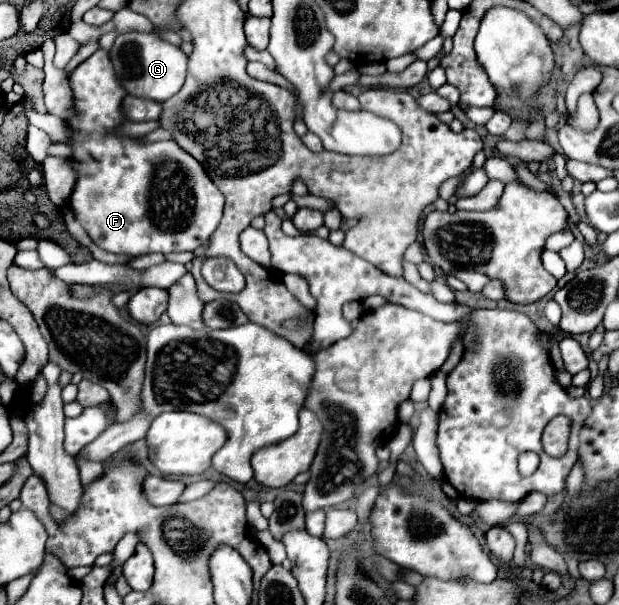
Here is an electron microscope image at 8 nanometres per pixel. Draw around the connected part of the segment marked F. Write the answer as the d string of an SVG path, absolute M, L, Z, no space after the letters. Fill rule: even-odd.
M97 50L91 58L79 64L71 72L69 84L75 94L77 110L77 116L69 122L69 126L75 130L69 144L73 146L71 164L77 172L77 182L71 192L69 204L89 236L103 250L127 256L141 256L149 252L183 252L203 246L219 226L223 214L223 194L207 178L201 164L185 150L181 150L173 140L141 144L139 140L113 134L113 128L123 122L121 100L125 96L125 90L121 88L105 50Z

